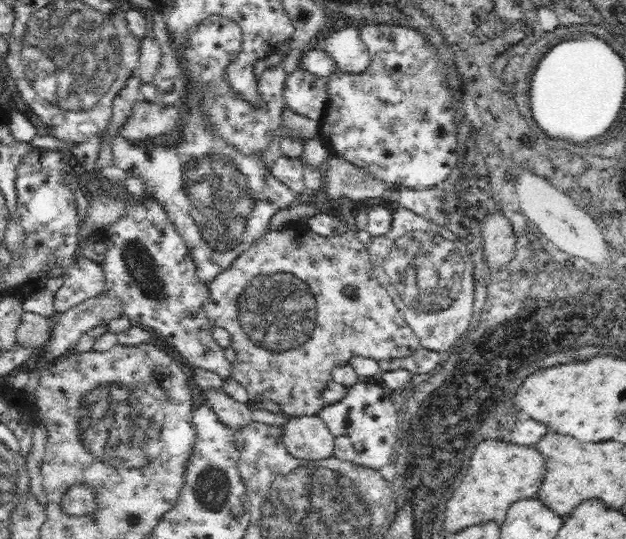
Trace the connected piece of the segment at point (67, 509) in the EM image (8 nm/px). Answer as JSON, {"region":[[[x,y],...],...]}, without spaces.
{"region":[[[86,483],[73,484],[61,498],[61,510],[69,516],[82,517],[86,513],[96,513],[100,498],[96,487]]]}

